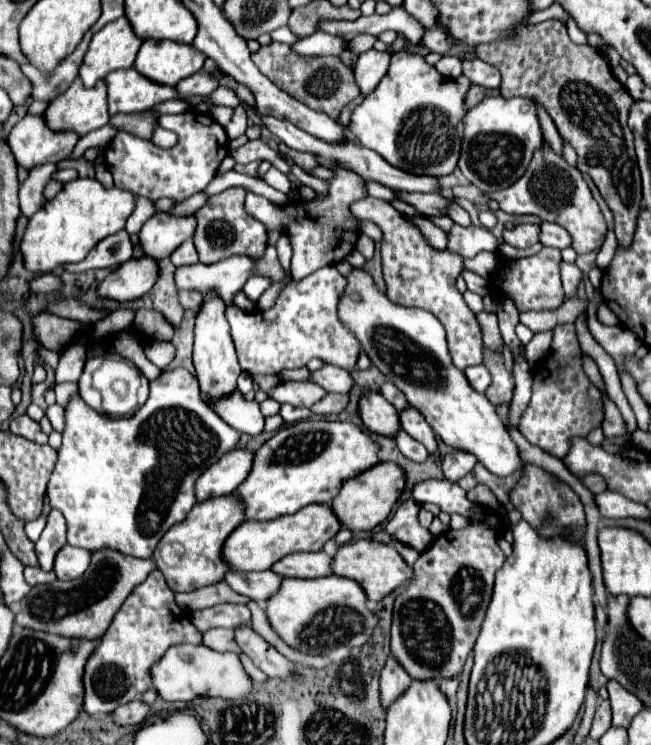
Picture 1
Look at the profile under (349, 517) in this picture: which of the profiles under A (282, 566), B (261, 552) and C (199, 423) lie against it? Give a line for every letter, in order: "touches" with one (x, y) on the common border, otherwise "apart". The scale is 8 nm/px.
A: apart
B: touches (335, 515)
C: apart

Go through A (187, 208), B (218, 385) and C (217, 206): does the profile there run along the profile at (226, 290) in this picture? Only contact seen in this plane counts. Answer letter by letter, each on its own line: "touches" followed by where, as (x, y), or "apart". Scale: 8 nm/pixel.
A: apart
B: touches (218, 295)
C: touches (234, 255)

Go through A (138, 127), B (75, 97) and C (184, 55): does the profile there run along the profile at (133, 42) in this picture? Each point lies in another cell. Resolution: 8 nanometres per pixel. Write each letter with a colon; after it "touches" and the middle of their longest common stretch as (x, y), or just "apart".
A: apart
B: touches (88, 87)
C: touches (136, 54)

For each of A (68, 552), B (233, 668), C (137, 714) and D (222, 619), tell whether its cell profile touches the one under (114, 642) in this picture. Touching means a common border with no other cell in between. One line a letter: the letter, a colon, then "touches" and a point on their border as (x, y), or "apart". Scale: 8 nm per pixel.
A: apart
B: touches (164, 655)
C: touches (125, 704)
D: touches (193, 624)

